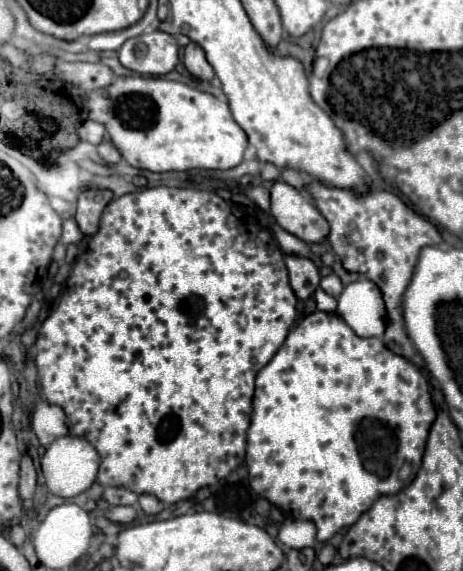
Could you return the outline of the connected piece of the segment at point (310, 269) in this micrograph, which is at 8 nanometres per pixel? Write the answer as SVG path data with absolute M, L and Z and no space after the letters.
M287 256L285 258L287 270L289 270L289 284L299 300L307 300L313 296L313 292L319 288L319 272L317 266L307 260L307 258L297 258L297 256Z

